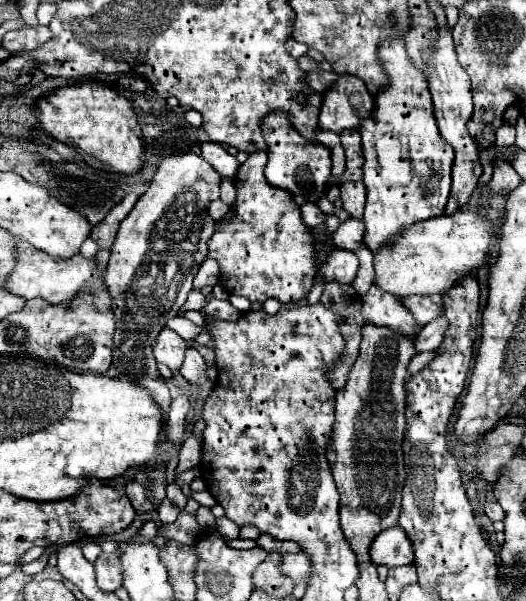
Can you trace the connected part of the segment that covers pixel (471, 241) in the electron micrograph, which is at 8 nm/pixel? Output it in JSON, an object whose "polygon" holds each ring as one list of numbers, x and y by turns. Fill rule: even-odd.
{"polygon":[[456,212,452,216,442,214,402,228,376,252,374,284,398,298,412,294,442,294,452,288,456,280,464,278,484,262,488,254,488,240,492,238,490,230,492,224,472,212]]}

